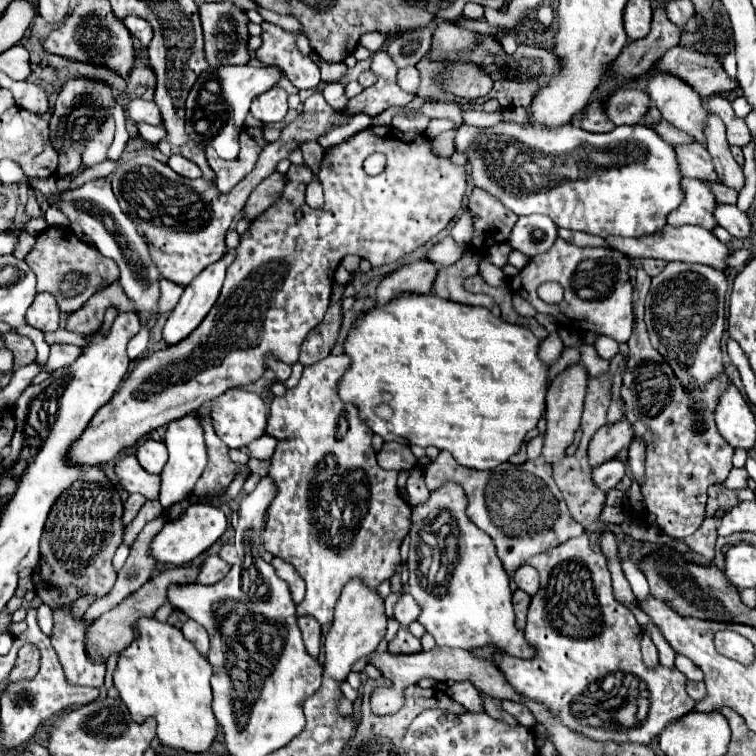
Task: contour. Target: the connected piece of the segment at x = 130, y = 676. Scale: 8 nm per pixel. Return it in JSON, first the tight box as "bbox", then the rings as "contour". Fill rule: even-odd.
{"bbox":[113,618,217,752],"contour":[[[141,618],[133,626],[133,632],[133,644],[121,652],[113,674],[113,686],[129,708],[131,718],[143,722],[153,716],[157,720],[157,738],[163,744],[187,752],[205,752],[217,734],[217,720],[211,710],[211,664],[185,640],[179,628],[167,622]]]}

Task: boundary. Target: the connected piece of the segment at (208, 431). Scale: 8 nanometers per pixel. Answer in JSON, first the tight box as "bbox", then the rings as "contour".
{"bbox":[193,410,251,496],"contour":[[[197,410],[197,416],[199,416],[199,422],[203,424],[203,430],[205,430],[209,464],[207,464],[207,468],[203,472],[203,480],[197,482],[193,492],[197,496],[203,496],[203,494],[221,494],[233,482],[235,474],[249,476],[251,470],[249,470],[247,464],[237,464],[237,462],[233,462],[229,458],[229,448],[225,448],[225,444],[221,444],[221,440],[213,432],[211,416],[205,410]]]}

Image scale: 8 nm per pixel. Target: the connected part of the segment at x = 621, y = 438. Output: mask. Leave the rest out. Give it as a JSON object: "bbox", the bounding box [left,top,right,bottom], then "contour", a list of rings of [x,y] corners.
{"bbox":[589,416,633,466],"contour":[[[625,416],[615,424],[601,426],[593,440],[589,442],[589,462],[591,466],[599,466],[605,460],[611,460],[617,456],[619,450],[627,448],[633,440],[633,426]]]}

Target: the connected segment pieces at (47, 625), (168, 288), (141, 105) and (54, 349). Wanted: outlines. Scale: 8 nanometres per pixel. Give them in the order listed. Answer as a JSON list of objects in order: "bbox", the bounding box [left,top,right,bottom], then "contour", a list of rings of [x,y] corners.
[{"bbox":[37,604,53,636],"contour":[[[41,604],[41,606],[37,608],[37,622],[39,622],[39,628],[41,628],[47,636],[51,636],[51,628],[53,628],[53,610],[51,610],[49,606]]]},{"bbox":[159,278,183,312],"contour":[[[163,278],[163,282],[159,284],[161,288],[161,296],[159,296],[159,312],[171,312],[175,308],[175,304],[179,302],[181,294],[183,294],[183,286],[173,284],[169,280]]]},{"bbox":[125,98,163,126],"contour":[[[139,98],[137,100],[129,100],[129,104],[125,106],[125,114],[129,114],[137,122],[147,122],[147,124],[153,124],[153,126],[163,126],[157,104],[147,102],[147,100],[139,100]]]},{"bbox":[45,344,81,370],"contour":[[[53,344],[51,346],[51,354],[49,360],[45,364],[45,370],[57,370],[63,366],[73,364],[73,360],[77,360],[77,356],[81,356],[81,346],[71,346],[71,344]]]}]

